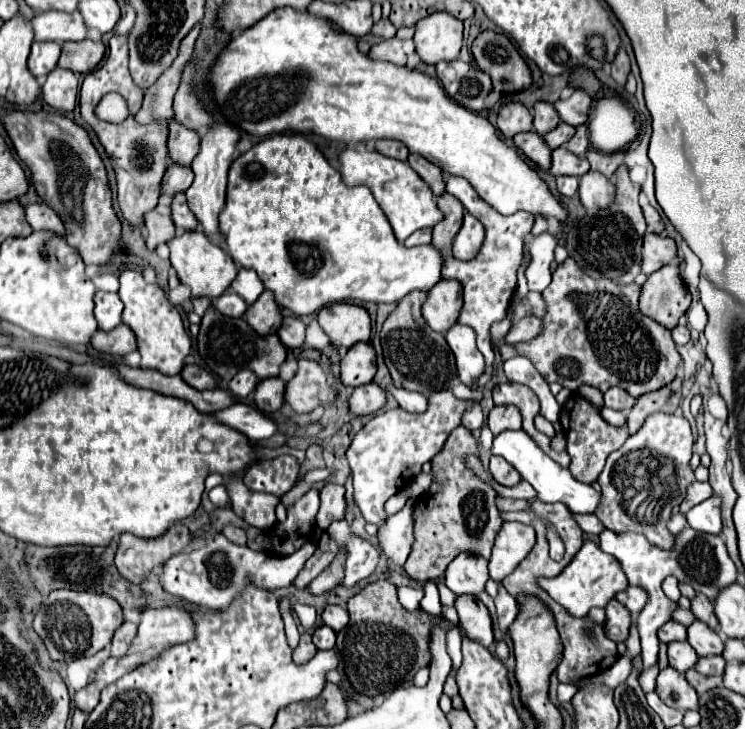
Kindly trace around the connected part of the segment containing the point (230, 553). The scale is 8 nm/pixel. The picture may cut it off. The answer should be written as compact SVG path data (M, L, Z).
M218 533L214 539L210 539L206 543L206 547L194 549L194 551L184 551L184 553L178 553L172 559L168 559L164 563L160 581L168 593L172 593L180 599L186 599L186 601L200 605L200 607L206 607L206 609L222 611L248 585L254 585L254 587L266 589L266 591L290 587L294 577L298 575L298 571L304 567L306 559L314 553L314 547L316 547L314 543L306 543L300 551L278 559L270 553L254 551L248 545L244 545L244 547L236 545Z

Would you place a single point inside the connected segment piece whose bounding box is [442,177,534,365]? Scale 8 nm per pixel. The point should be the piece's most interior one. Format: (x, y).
(488, 280)

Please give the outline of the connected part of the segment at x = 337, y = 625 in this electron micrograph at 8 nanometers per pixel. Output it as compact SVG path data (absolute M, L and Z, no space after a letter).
M328 605L328 607L322 611L322 621L324 621L324 625L328 625L330 629L340 631L340 629L346 627L346 623L348 623L348 611L342 609L340 605Z

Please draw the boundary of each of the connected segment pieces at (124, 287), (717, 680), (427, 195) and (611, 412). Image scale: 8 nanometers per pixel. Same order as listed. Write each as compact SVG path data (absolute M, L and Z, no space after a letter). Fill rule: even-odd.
M126 269L120 275L120 291L118 291L122 303L124 303L124 313L122 321L136 333L138 337L138 351L142 355L140 367L142 369L156 369L164 375L178 375L182 367L186 365L186 357L192 347L192 339L188 337L182 317L178 309L166 299L166 293L158 285L146 283L140 271Z
M694 669L686 671L686 681L696 689L698 695L710 691L712 687L720 687L720 685L722 685L722 677L706 677L706 675L700 675L700 673L694 671Z
M350 143L340 153L340 173L346 185L362 183L372 191L400 243L414 231L434 227L438 221L442 221L442 213L436 207L430 185L426 185L426 181L414 169L410 169L406 161L396 161L378 151L370 151L366 149L366 143Z
M602 407L602 417L610 423L610 425L626 425L626 413L624 411L616 411L616 409L608 409L608 407Z

